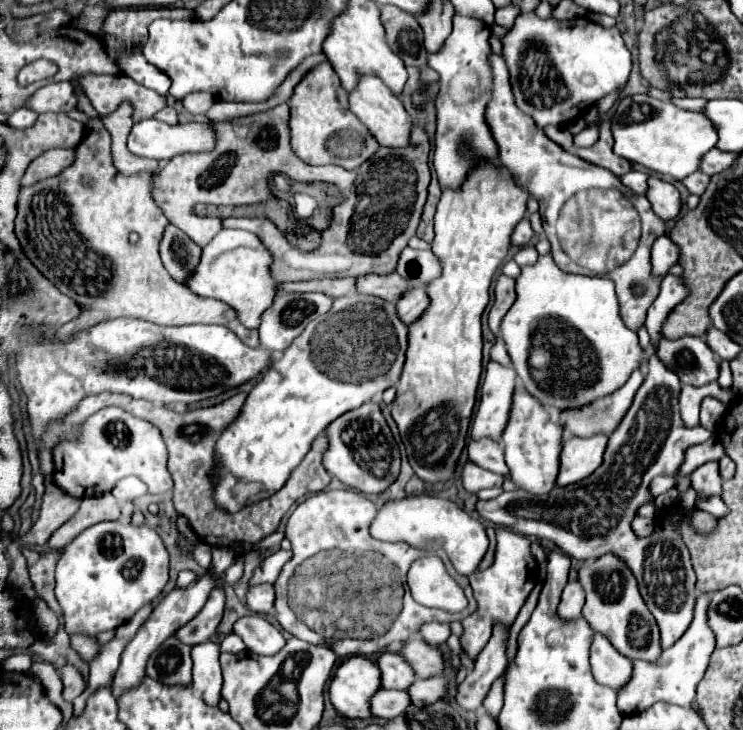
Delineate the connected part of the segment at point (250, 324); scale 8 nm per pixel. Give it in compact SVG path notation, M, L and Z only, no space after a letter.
M220 230L204 248L202 248L202 256L200 256L200 262L196 266L196 270L184 280L184 286L202 296L202 298L214 298L214 300L220 300L224 304L228 304L230 308L236 310L236 316L240 320L240 324L244 324L244 328L248 330L254 330L258 328L258 320L260 320L260 314L272 304L272 298L278 294L278 288L276 288L276 282L270 278L270 272L268 272L268 266L272 262L272 256L270 252L264 248L264 244L258 240L256 234L252 232L246 232L246 230Z

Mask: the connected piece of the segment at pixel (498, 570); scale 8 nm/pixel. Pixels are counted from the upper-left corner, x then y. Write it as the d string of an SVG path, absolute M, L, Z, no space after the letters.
M498 526L496 528L494 564L488 570L470 574L468 578L470 578L470 586L472 586L474 598L478 602L478 608L474 614L470 614L468 618L462 620L464 632L460 636L460 644L462 644L462 652L470 660L476 660L480 650L490 640L494 624L508 630L538 580L538 566L536 566L534 556L530 554L530 540L526 540L526 536L518 536L518 534L510 532L504 526Z

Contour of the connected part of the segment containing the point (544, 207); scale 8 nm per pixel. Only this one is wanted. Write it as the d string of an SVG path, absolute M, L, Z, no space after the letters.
M496 54L490 56L492 62L492 72L494 72L494 98L490 100L488 108L486 108L486 120L488 126L492 130L492 136L498 144L500 150L500 160L502 164L510 170L510 174L514 176L514 182L524 188L532 198L538 200L540 204L540 214L542 216L542 226L547 240L551 245L551 255L554 256L554 262L558 264L560 270L566 272L582 272L580 268L570 268L572 260L564 254L560 241L553 225L554 218L558 218L564 202L568 198L572 198L576 192L580 190L590 190L590 188L618 188L622 192L622 184L620 180L606 168L594 166L582 158L578 158L572 152L566 152L560 144L552 142L542 128L538 128L534 124L534 120L530 120L530 116L526 116L524 112L520 112L514 104L514 96L512 96L512 88L510 88L510 76L508 76L508 68L504 64L504 60Z

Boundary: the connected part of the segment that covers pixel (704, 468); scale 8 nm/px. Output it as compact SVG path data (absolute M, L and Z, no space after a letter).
M706 462L692 472L692 488L702 496L720 496L722 478L718 474L716 462Z

